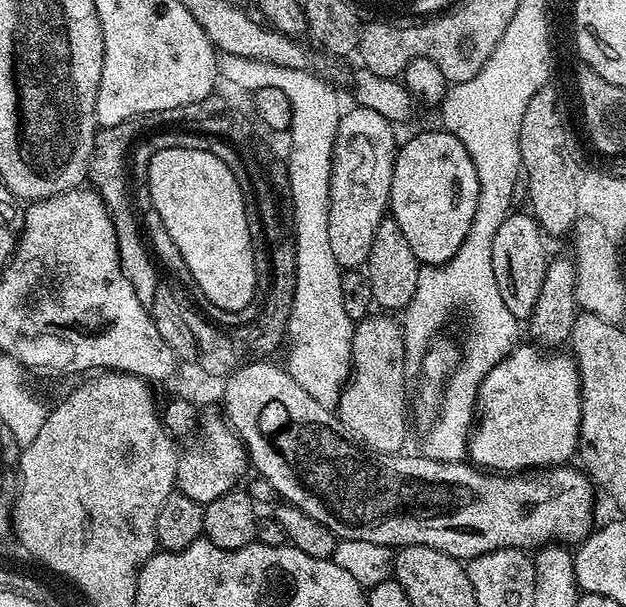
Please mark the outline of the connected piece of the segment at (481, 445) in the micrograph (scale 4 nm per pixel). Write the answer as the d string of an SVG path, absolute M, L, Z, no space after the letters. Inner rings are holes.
M524 343L518 344L504 359L499 363L495 363L495 367L491 367L491 371L487 371L487 375L483 379L483 383L477 392L477 408L475 410L473 427L469 430L469 452L467 457L472 464L486 471L496 471L506 475L512 475L530 469L540 469L551 465L564 465L570 460L569 456L571 456L572 453L574 456L579 449L581 439L579 435L579 427L581 426L581 380L579 379L577 363L568 352L542 351L536 344L528 344L529 345L524 345Z

